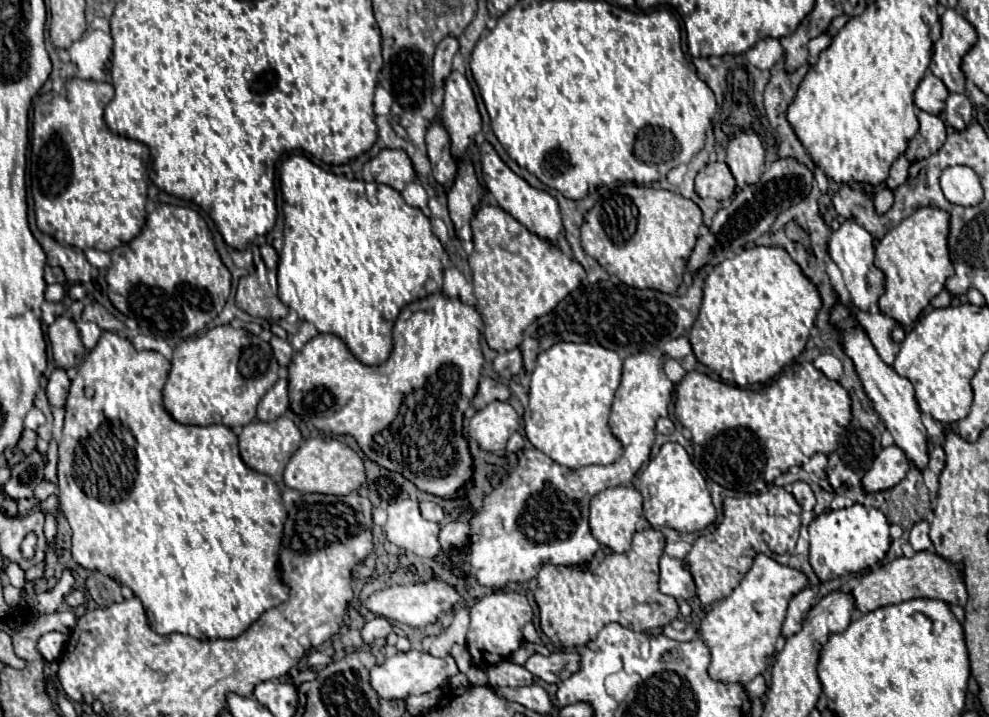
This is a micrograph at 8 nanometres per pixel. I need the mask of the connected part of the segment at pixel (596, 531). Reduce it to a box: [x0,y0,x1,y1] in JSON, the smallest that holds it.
[590,487,642,553]

